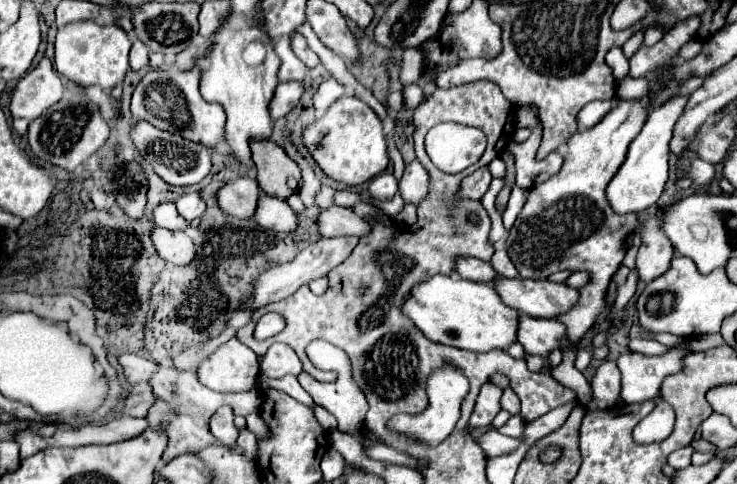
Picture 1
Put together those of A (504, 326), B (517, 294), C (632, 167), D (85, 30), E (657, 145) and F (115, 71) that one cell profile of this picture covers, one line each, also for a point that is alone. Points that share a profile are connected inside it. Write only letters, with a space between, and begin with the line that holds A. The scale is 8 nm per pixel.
A
B
C E
D F

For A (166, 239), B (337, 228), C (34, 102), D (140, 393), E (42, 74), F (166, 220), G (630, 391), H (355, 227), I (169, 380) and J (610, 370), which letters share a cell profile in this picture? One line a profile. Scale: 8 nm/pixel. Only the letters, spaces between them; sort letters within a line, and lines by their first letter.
A
B H
C E
D
F
G
I
J

